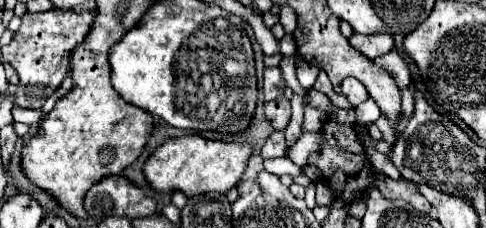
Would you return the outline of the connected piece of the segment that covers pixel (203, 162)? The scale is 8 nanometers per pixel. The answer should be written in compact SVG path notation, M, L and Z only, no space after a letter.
M182 135L166 139L146 161L146 181L160 191L182 189L186 195L194 193L226 193L244 175L254 147L250 143L226 143L200 135Z

